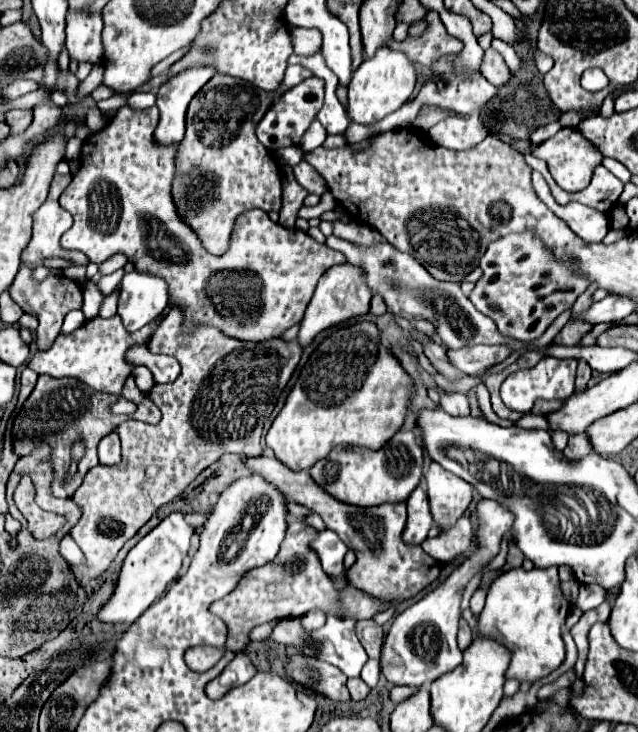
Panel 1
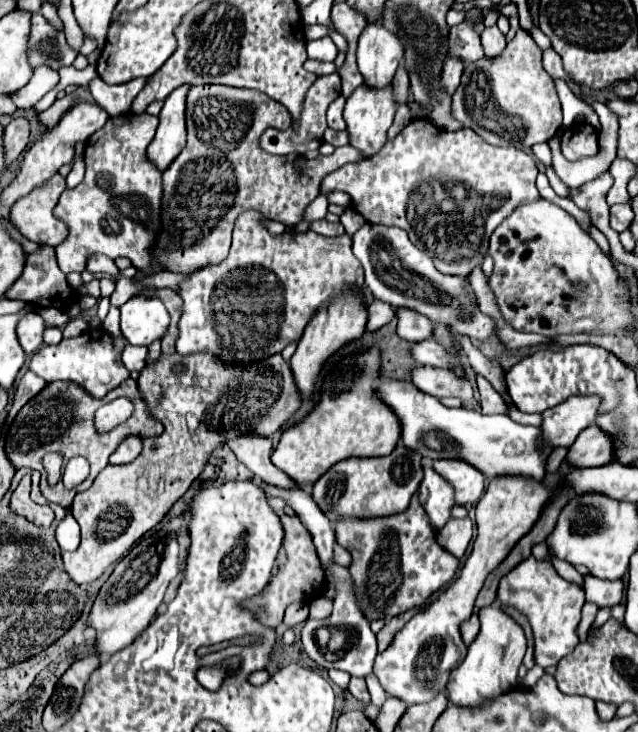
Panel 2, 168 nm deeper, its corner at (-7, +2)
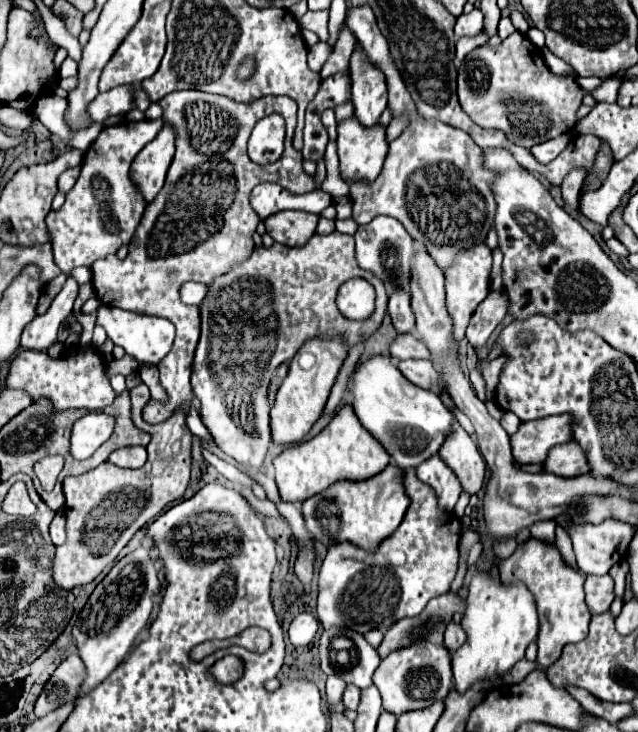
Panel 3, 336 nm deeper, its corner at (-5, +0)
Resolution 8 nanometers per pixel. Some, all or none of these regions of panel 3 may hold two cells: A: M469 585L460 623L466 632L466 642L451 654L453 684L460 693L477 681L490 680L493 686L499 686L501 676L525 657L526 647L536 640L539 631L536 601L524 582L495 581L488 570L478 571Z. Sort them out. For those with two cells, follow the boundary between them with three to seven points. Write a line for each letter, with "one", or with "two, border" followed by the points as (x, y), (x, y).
A: one

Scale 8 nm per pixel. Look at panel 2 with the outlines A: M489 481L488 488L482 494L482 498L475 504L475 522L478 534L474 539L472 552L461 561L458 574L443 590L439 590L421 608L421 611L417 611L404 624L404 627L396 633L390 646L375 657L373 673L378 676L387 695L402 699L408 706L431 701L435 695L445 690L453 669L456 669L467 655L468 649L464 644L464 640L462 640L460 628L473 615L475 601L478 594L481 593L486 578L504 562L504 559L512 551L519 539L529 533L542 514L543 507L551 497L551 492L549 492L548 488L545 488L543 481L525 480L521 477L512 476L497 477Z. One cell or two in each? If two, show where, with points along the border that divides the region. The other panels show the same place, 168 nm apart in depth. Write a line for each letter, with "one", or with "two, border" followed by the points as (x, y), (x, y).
A: one

